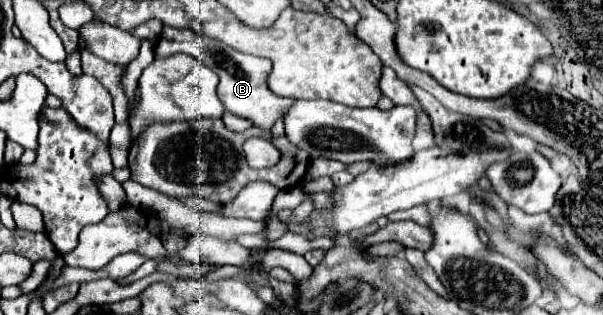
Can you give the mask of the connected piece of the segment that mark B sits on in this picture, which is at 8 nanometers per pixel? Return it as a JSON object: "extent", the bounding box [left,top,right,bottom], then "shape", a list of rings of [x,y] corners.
{"extent":[156,26,294,130],"shape":[[[162,26],[162,32],[156,42],[156,58],[166,58],[172,54],[190,54],[192,58],[210,66],[220,76],[218,94],[220,94],[220,100],[226,106],[226,110],[234,112],[236,116],[246,116],[248,120],[254,122],[254,126],[270,130],[272,124],[290,110],[290,104],[294,104],[294,98],[282,98],[282,96],[276,96],[274,92],[270,92],[266,80],[272,70],[272,62],[268,58],[242,54],[242,52],[222,44],[220,40],[208,38],[192,28]]]}

